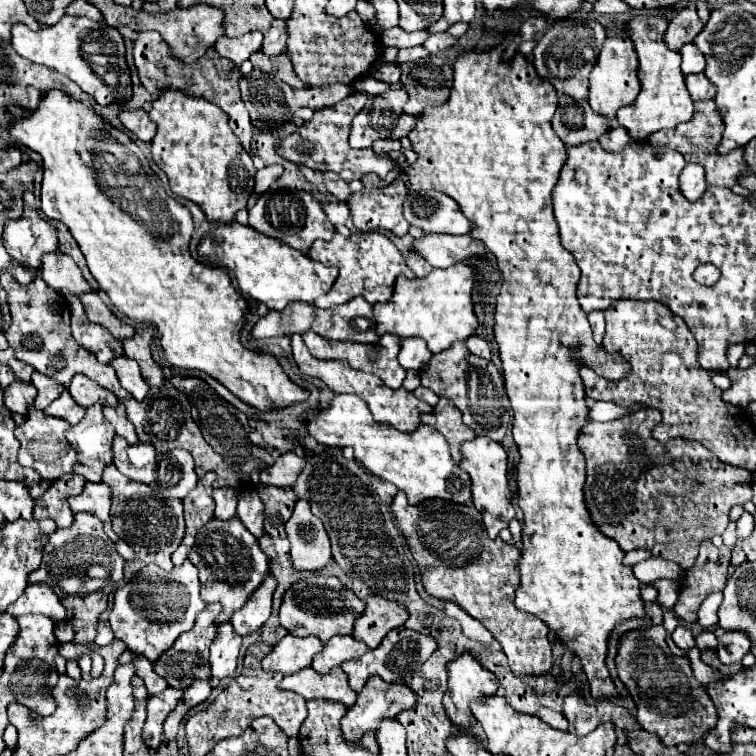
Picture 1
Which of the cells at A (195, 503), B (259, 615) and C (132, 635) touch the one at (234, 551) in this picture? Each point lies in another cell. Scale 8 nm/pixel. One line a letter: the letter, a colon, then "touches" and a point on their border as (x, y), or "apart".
A: touches (195, 537)
B: touches (249, 600)
C: touches (198, 581)

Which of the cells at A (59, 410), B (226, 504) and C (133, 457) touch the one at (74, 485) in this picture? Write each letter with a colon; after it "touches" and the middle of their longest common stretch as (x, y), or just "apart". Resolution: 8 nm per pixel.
A: apart
B: apart
C: apart

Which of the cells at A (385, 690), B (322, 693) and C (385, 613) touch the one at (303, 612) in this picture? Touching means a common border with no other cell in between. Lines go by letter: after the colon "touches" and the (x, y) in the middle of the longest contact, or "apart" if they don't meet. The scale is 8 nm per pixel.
A: apart
B: apart
C: touches (357, 616)

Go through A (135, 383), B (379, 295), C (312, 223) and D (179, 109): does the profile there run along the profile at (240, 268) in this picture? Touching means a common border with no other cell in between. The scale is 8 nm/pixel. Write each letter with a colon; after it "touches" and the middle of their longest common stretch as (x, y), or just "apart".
A: apart
B: touches (324, 265)
C: touches (277, 239)
D: touches (224, 222)

